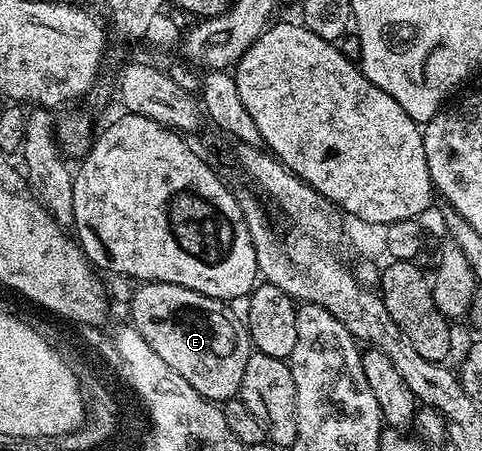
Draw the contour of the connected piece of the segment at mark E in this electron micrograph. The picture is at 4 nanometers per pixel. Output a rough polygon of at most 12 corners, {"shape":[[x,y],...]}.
{"shape":[[143,283],[129,323],[205,399],[252,351],[225,300]]}

